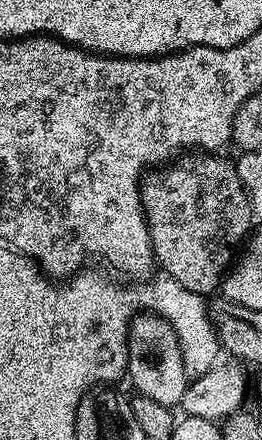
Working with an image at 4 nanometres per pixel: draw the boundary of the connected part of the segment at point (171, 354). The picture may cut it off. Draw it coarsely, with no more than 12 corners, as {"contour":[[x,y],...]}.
{"contour":[[146,310],[130,321],[128,381],[181,405],[191,384],[176,330]]}

